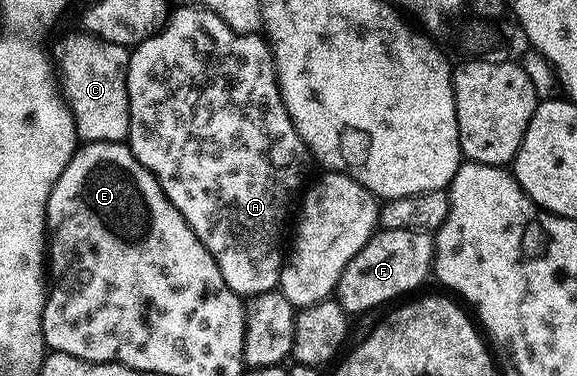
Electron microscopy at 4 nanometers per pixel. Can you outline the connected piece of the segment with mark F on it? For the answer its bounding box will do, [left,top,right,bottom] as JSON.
[335,229,433,315]

